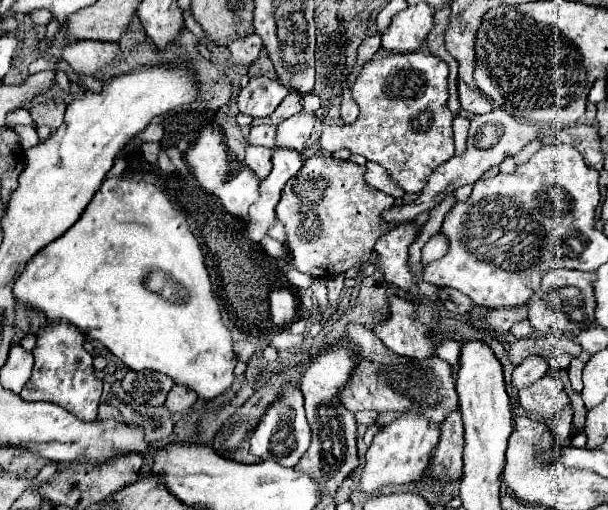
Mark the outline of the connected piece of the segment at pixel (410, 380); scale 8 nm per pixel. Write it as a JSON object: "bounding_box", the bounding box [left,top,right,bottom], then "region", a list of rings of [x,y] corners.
{"bounding_box":[342,324,460,428],"region":[[[352,324],[352,336],[354,342],[362,348],[362,364],[358,364],[358,372],[350,378],[350,384],[342,388],[342,404],[352,410],[412,410],[426,420],[434,422],[438,428],[446,420],[446,414],[452,410],[460,410],[458,406],[458,394],[456,394],[456,378],[452,372],[452,366],[438,356],[430,360],[410,360],[404,356],[394,354],[390,348],[384,346],[384,342],[366,326]]]}

